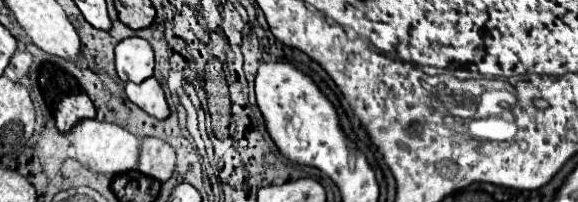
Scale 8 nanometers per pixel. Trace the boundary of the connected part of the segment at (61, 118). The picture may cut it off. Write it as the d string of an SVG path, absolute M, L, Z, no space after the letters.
M84 92L78 94L68 94L62 96L62 100L56 104L56 126L60 132L68 132L72 128L72 124L76 124L82 118L94 118L96 110L92 100L88 100L88 96Z

